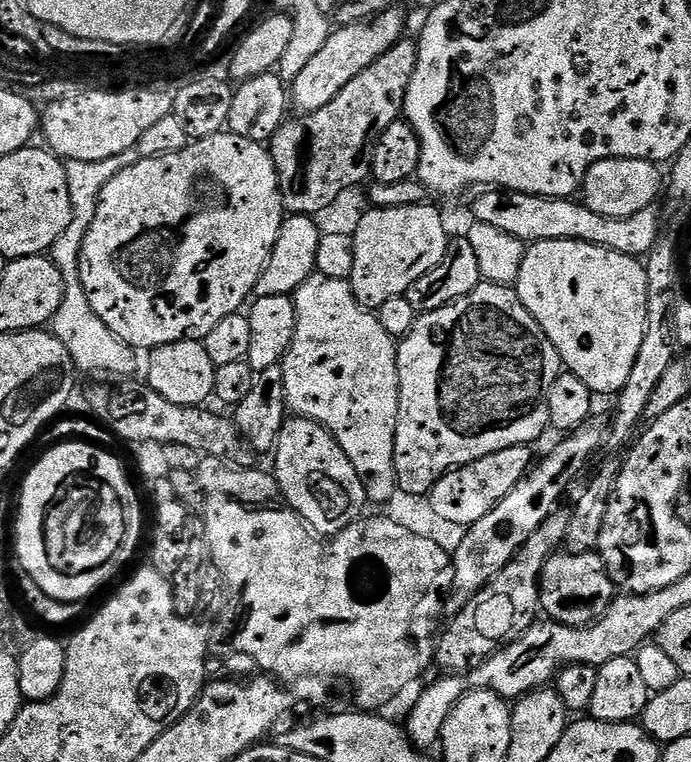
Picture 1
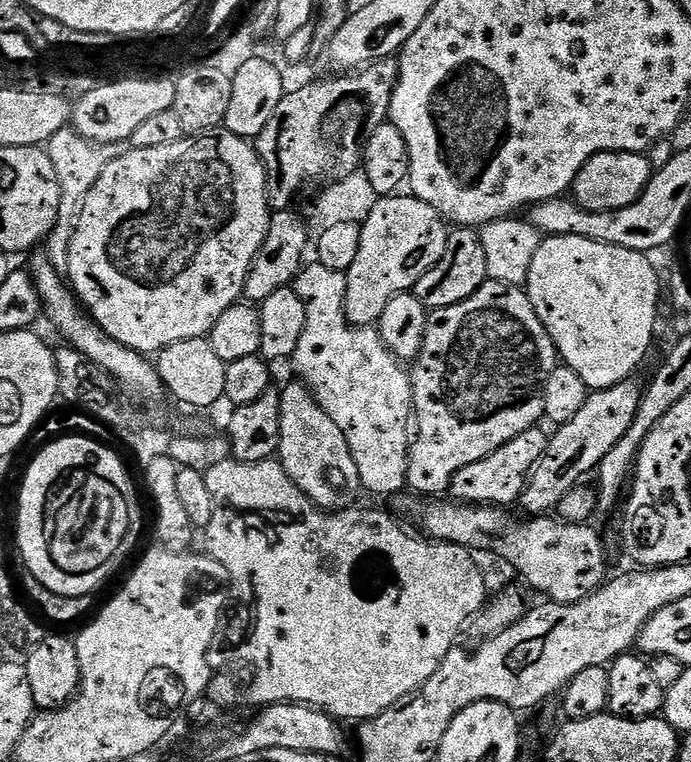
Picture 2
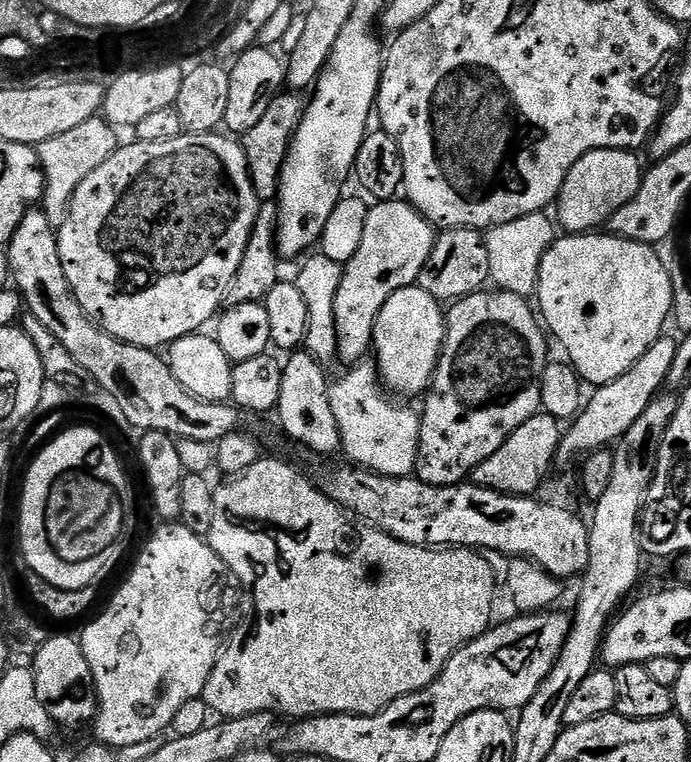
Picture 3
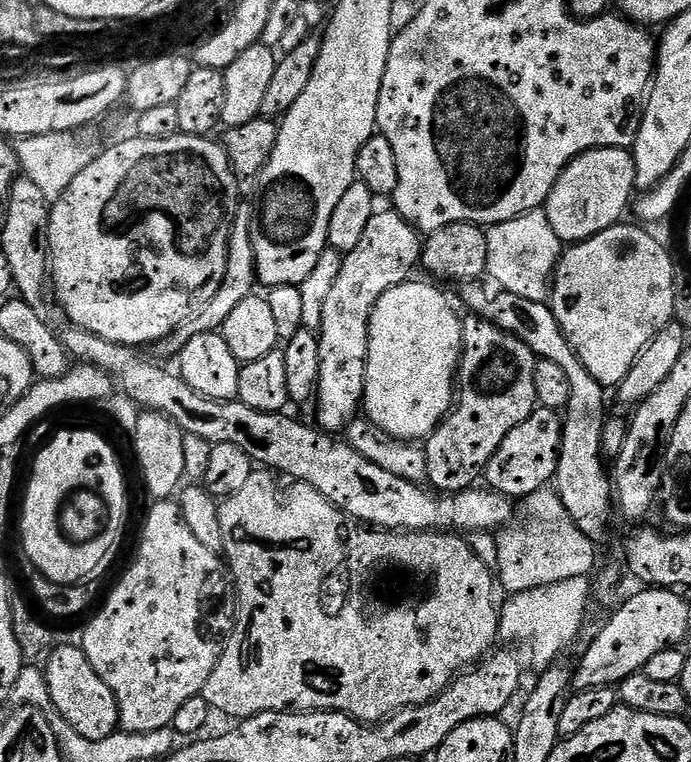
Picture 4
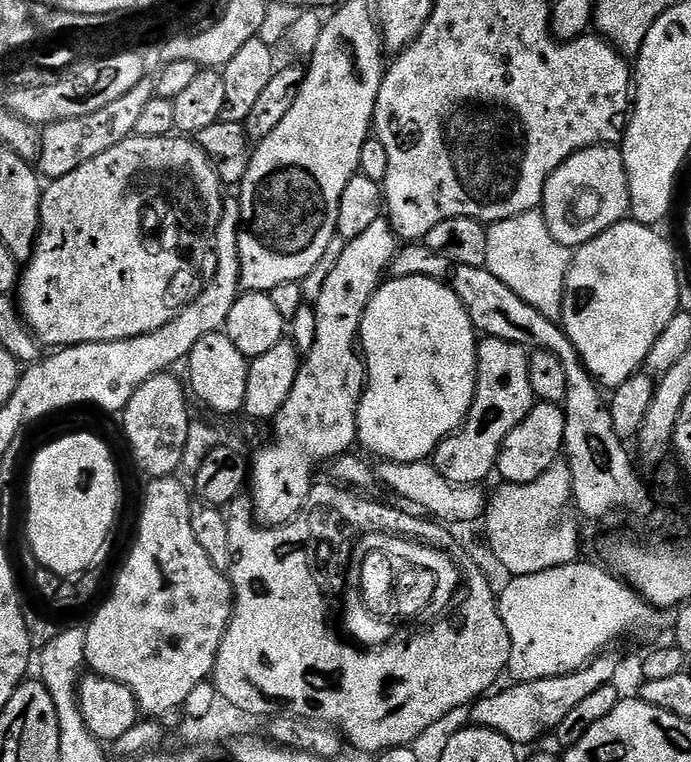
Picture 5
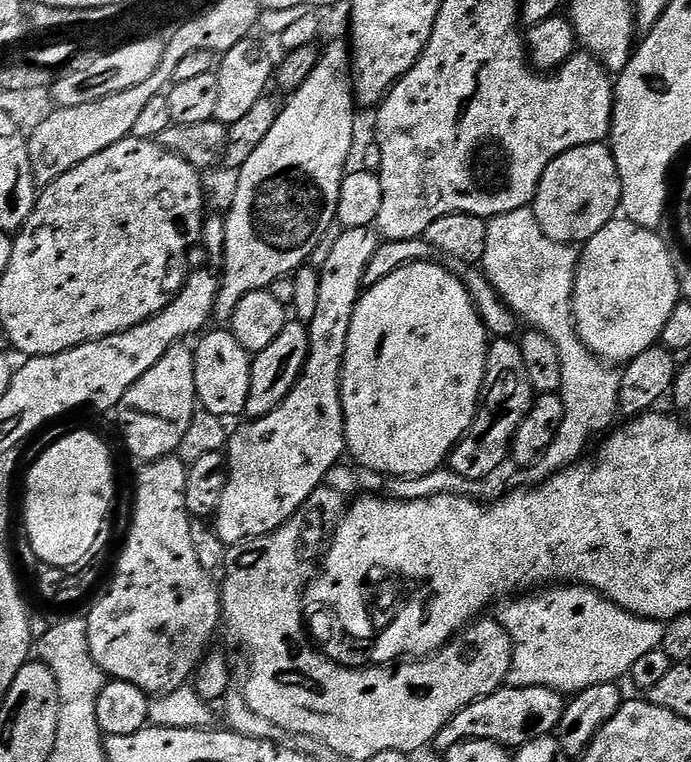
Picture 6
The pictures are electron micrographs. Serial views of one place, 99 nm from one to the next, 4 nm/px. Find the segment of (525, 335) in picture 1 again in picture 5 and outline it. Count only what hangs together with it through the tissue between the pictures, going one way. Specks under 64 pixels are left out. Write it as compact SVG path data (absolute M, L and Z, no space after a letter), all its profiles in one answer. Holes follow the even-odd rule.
M484 336L476 346L476 393L474 402L470 406L468 416L464 419L464 425L457 432L445 438L438 445L435 452L430 457L430 463L440 471L442 478L446 478L455 484L483 485L484 479L490 477L496 471L498 454L506 442L506 434L530 414L533 404L537 403L537 398L532 393L530 386L530 366L528 365L529 353L522 346L514 342L506 342L502 338Z

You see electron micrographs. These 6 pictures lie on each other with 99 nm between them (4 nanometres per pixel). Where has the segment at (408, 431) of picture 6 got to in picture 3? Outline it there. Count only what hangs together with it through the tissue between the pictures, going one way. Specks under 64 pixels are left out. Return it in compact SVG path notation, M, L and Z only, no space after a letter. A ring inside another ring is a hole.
M413 286L390 294L372 331L376 371L380 373L383 387L389 393L400 398L420 398L427 393L432 386L432 375L440 361L440 352L444 348L445 323L446 312L441 301L426 294L426 290Z

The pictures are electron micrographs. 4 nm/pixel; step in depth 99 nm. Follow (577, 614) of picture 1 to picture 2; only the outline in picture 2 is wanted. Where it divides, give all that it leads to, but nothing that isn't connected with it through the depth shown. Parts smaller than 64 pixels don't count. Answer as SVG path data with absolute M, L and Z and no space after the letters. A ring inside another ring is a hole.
M436 498L425 504L428 505L420 512L420 524L424 527L422 532L425 537L461 544L469 550L481 548L484 552L501 556L534 591L541 592L544 595L541 597L547 598L553 604L582 602L586 597L593 596L606 583L609 572L608 560L604 557L604 544L600 541L599 534L588 524L565 524L563 520L548 514L515 520L508 513L511 511L500 506L461 504L448 498Z

